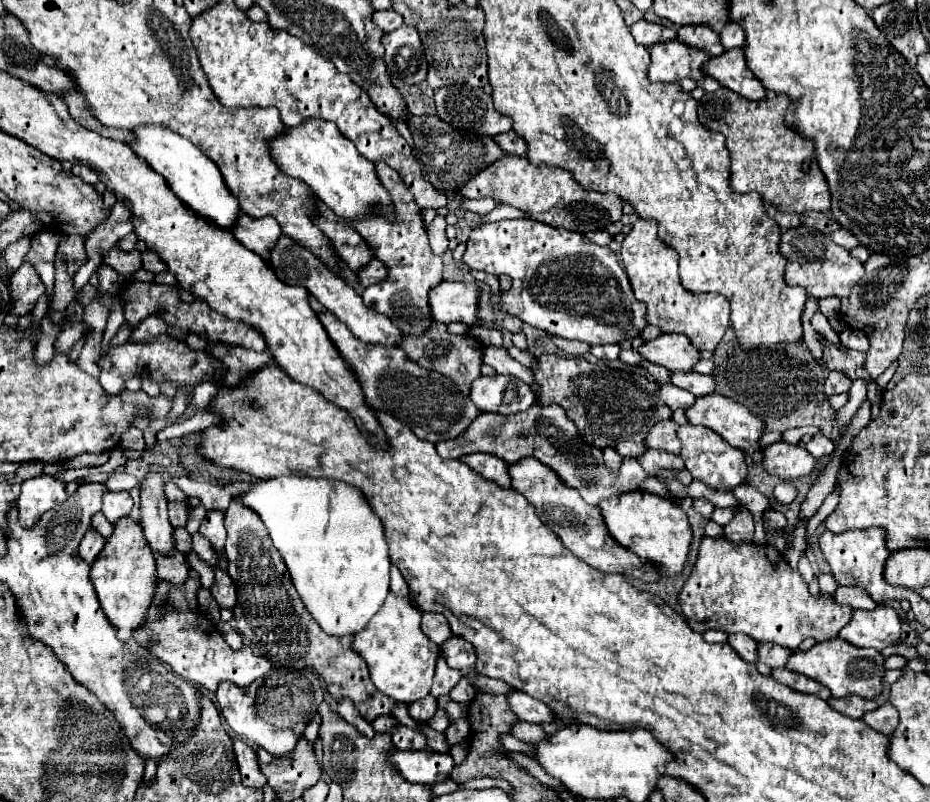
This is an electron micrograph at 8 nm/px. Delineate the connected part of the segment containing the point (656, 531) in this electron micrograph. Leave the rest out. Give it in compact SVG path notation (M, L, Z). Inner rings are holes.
M631 491L617 499L601 501L599 509L607 531L621 547L633 551L641 561L655 563L663 577L675 577L681 573L691 545L691 525L683 509L673 501L647 491Z

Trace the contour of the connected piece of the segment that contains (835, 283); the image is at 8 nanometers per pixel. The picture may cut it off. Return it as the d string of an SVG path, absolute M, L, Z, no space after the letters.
M797 227L787 229L781 235L779 253L787 259L785 265L785 283L787 285L799 285L807 289L809 297L821 299L821 297L847 297L851 291L851 285L863 277L863 263L851 257L851 253L839 245L835 245L827 235L821 235L815 229L809 227Z

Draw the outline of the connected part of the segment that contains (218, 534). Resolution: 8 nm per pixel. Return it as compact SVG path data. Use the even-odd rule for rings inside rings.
M207 511L205 519L199 525L199 533L209 539L209 543L213 545L213 551L221 557L227 559L225 555L225 527L223 527L223 511Z

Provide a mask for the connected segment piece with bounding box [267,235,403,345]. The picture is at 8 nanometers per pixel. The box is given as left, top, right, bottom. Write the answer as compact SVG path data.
M281 235L275 243L275 247L269 253L267 265L275 271L275 275L287 283L287 285L303 285L311 295L315 295L321 305L331 311L341 323L345 323L349 327L349 331L359 337L361 341L367 343L381 343L381 345L399 345L399 341L403 341L401 331L395 329L395 325L391 323L391 319L383 317L381 313L375 313L371 309L367 309L363 305L363 299L343 281L339 279L331 269L327 269L309 249L305 249L303 245L295 243L291 237Z

